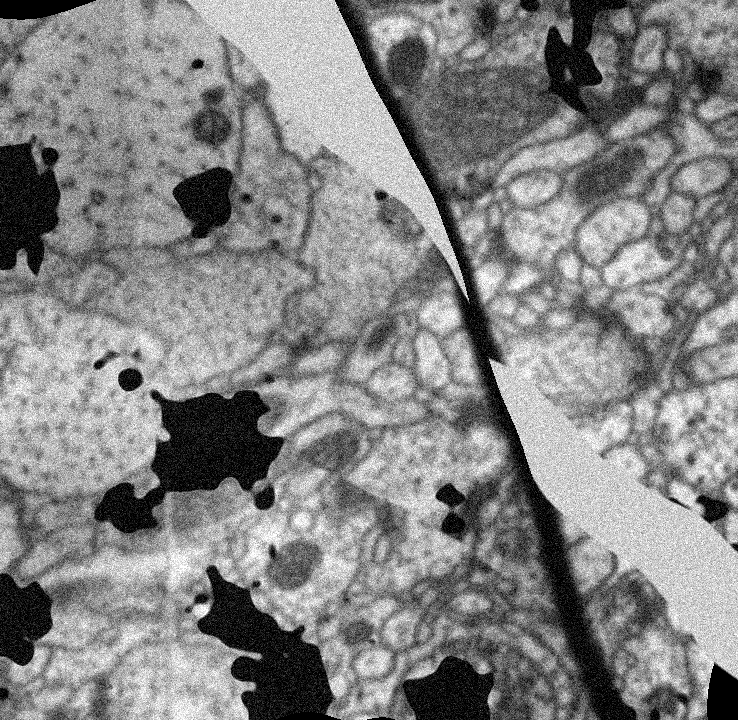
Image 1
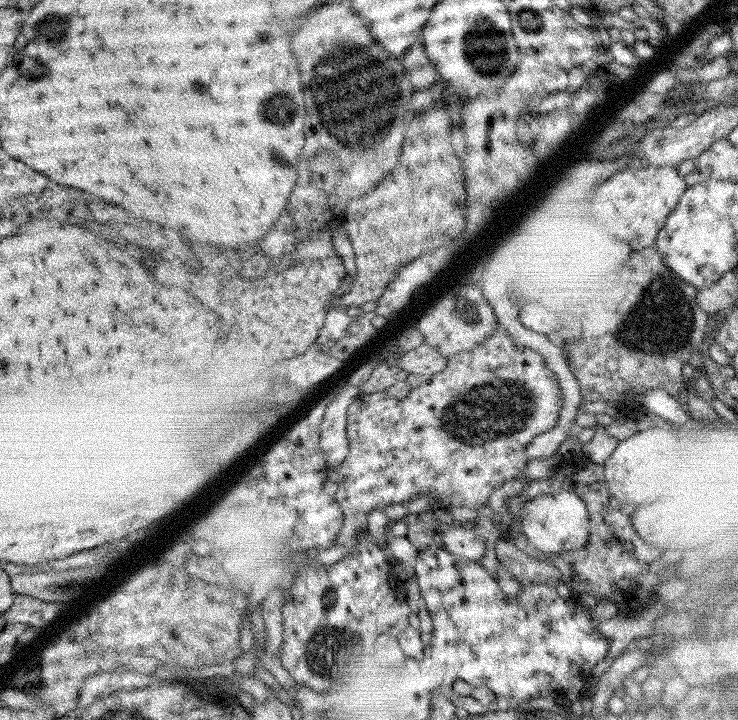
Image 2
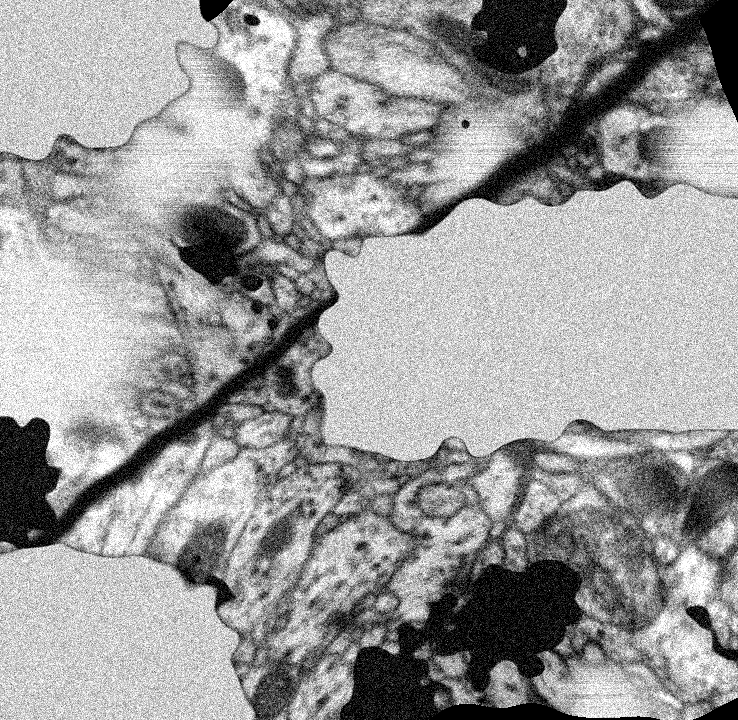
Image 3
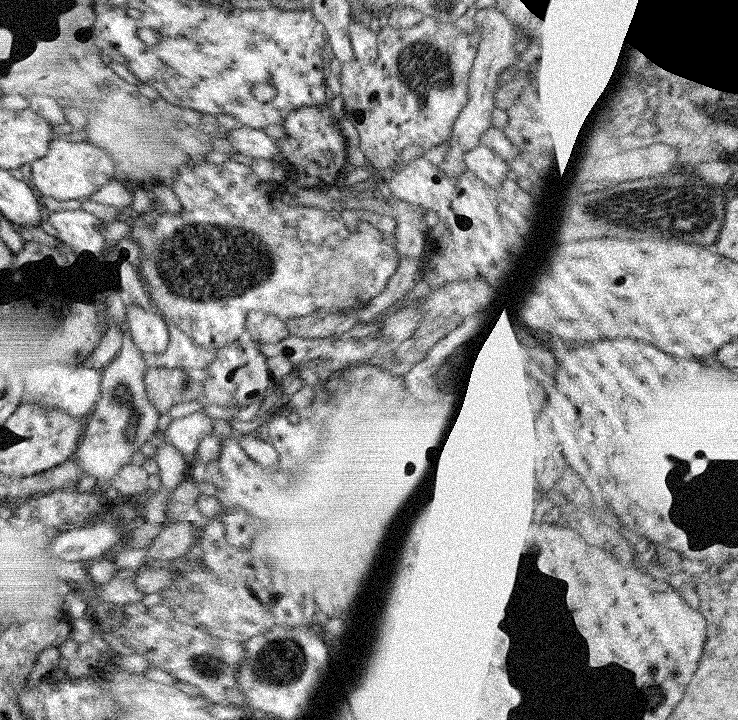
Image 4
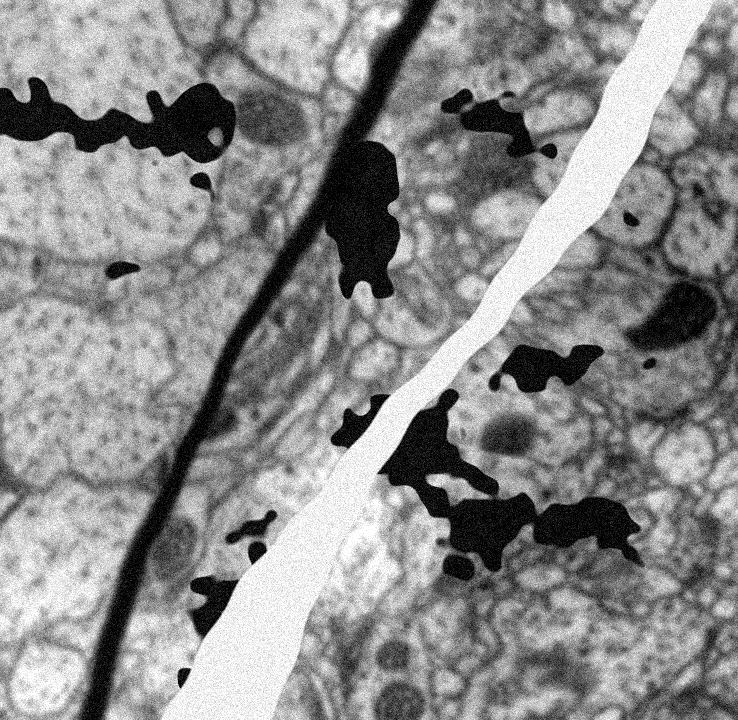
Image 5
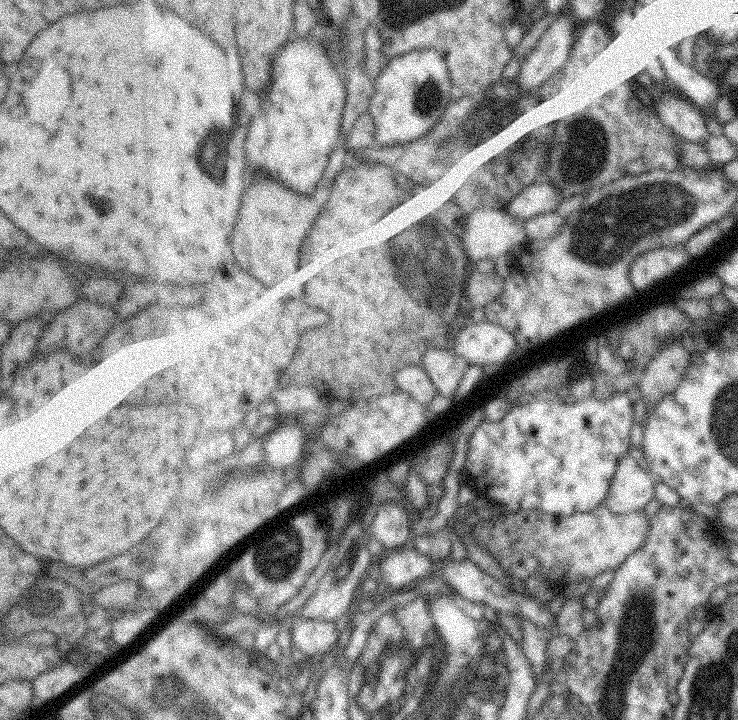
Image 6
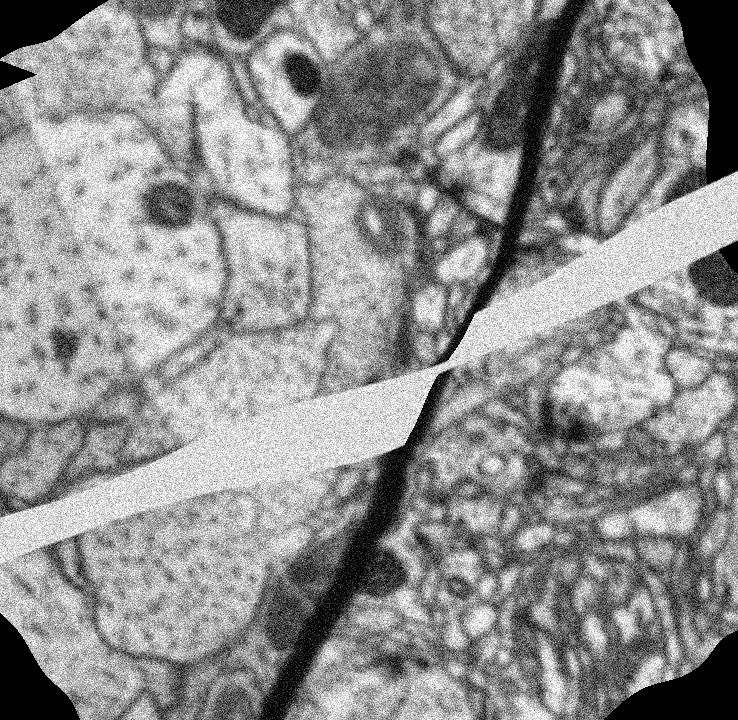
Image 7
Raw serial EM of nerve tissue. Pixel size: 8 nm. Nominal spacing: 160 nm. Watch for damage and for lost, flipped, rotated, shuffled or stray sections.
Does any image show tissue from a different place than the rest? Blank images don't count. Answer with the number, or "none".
3

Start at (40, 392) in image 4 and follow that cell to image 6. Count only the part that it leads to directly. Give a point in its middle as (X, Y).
(490, 342)

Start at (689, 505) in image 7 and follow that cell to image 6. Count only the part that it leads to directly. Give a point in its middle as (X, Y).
(469, 579)

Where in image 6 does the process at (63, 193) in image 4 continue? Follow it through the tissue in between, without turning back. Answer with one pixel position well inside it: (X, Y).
(634, 489)

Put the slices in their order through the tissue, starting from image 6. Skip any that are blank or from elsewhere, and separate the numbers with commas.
6, 7, 1, 5, 2, 4

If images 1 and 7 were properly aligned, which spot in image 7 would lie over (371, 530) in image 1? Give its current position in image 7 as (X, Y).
(422, 519)

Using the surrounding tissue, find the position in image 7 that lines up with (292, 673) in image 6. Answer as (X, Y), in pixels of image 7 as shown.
(452, 658)

